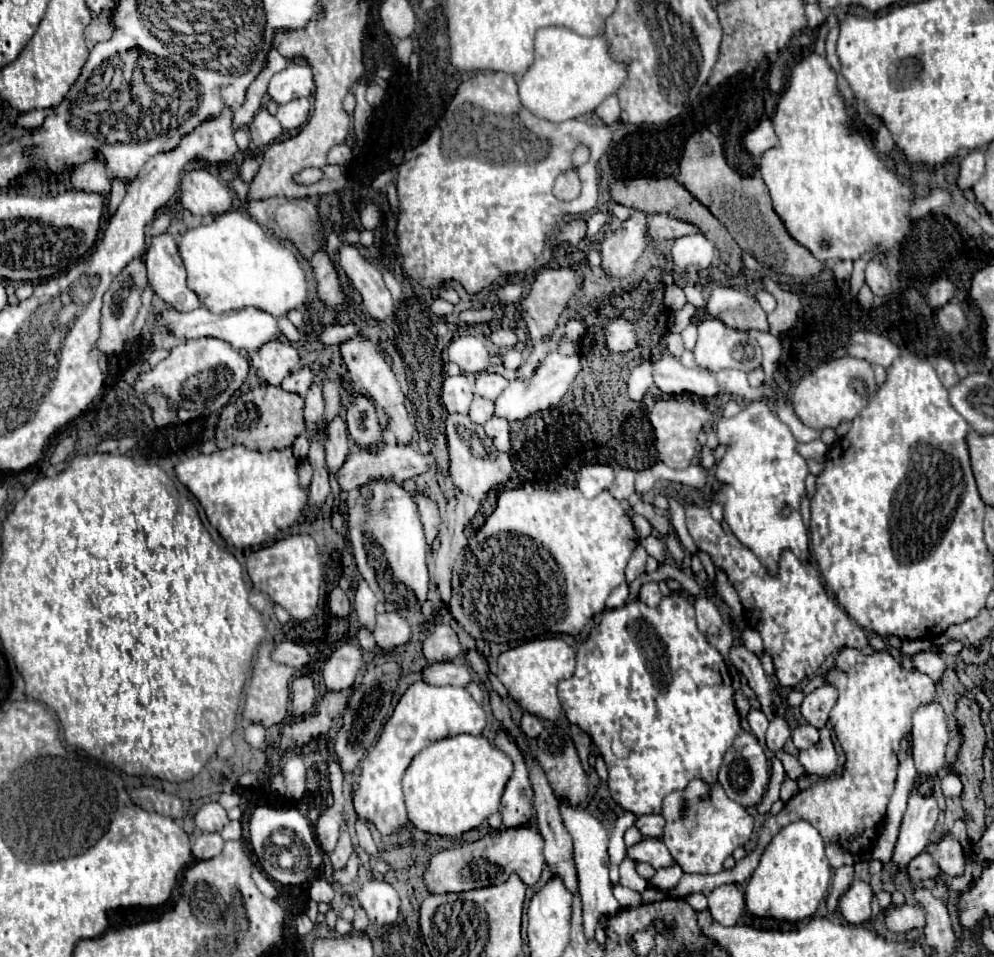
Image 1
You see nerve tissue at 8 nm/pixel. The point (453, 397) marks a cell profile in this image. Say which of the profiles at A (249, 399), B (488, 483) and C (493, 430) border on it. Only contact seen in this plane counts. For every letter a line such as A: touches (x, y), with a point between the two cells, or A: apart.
A: apart
B: touches (458, 413)
C: apart

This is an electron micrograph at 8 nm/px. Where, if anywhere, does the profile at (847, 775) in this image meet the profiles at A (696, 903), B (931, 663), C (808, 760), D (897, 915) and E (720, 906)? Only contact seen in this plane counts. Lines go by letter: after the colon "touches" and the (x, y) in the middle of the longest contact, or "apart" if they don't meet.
A: touches (695, 892)
B: touches (925, 674)
C: touches (829, 775)
D: apart
E: touches (723, 884)

